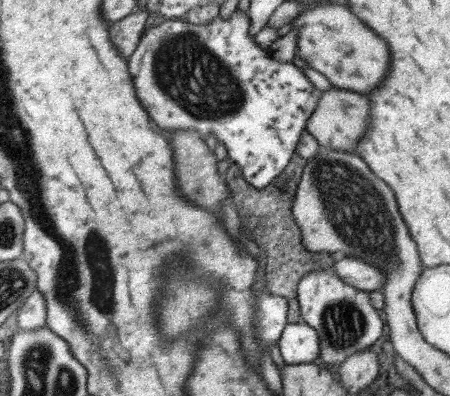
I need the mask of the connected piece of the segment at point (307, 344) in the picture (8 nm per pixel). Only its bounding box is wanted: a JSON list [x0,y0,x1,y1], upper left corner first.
[277,321,319,366]

